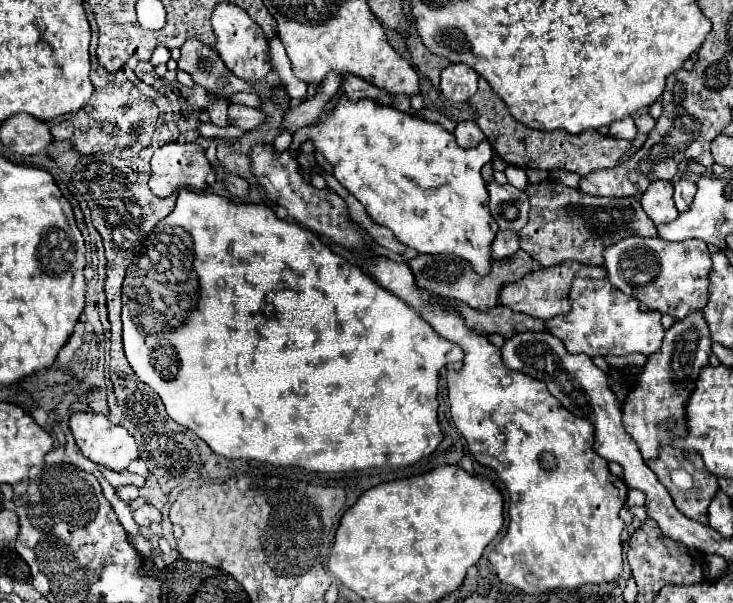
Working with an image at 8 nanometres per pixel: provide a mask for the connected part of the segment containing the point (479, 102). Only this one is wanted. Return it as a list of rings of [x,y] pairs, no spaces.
[[[484,77],[478,79],[478,91],[468,99],[470,107],[476,111],[474,119],[482,133],[486,135],[488,143],[492,145],[492,151],[508,165],[520,167],[520,169],[542,169],[542,171],[552,171],[552,169],[564,169],[572,171],[578,175],[586,175],[594,169],[602,167],[616,167],[620,157],[630,149],[632,141],[626,139],[616,139],[616,137],[606,137],[600,135],[596,129],[586,129],[578,135],[570,135],[566,131],[536,131],[522,127],[508,111],[506,103],[490,89],[488,81]]]

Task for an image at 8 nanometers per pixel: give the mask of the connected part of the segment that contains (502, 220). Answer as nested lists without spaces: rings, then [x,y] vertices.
[[[488,183],[488,209],[500,231],[520,231],[528,221],[528,197],[512,185]]]

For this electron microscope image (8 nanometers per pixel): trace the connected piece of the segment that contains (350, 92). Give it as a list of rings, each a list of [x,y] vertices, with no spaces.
[[[350,73],[346,75],[346,81],[344,81],[344,85],[340,87],[338,93],[344,93],[354,101],[360,99],[360,97],[370,97],[370,99],[374,99],[378,103],[384,103],[384,105],[392,103],[392,99],[388,97],[386,91],[378,91],[374,85],[370,85],[366,81],[360,81],[360,77],[352,77]]]

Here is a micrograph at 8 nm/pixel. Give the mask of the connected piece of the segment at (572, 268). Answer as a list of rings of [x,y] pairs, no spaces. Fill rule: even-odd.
[[[566,261],[566,263],[560,263],[560,265],[552,265],[552,267],[542,267],[542,269],[536,269],[532,273],[528,273],[526,277],[522,277],[520,281],[534,281],[534,285],[528,285],[522,287],[522,289],[508,289],[504,287],[502,289],[502,303],[504,305],[510,305],[512,309],[518,309],[520,313],[530,313],[532,317],[538,317],[538,319],[552,319],[560,313],[568,313],[572,307],[570,307],[570,287],[572,287],[572,281],[576,277],[586,277],[586,279],[606,279],[608,273],[604,267],[594,267],[594,265],[584,265],[584,263],[578,263],[578,261]]]

